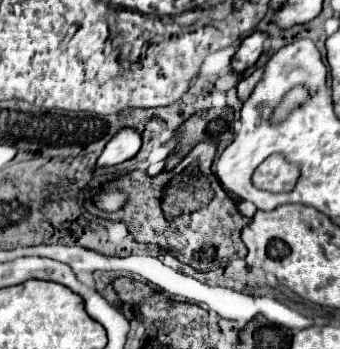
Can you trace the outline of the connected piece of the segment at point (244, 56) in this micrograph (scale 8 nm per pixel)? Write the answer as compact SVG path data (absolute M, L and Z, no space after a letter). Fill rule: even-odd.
M253 31L249 37L245 37L239 45L239 49L235 51L235 55L231 57L231 69L235 73L243 73L247 67L251 67L259 55L263 53L263 41L267 39L265 33L261 31Z

